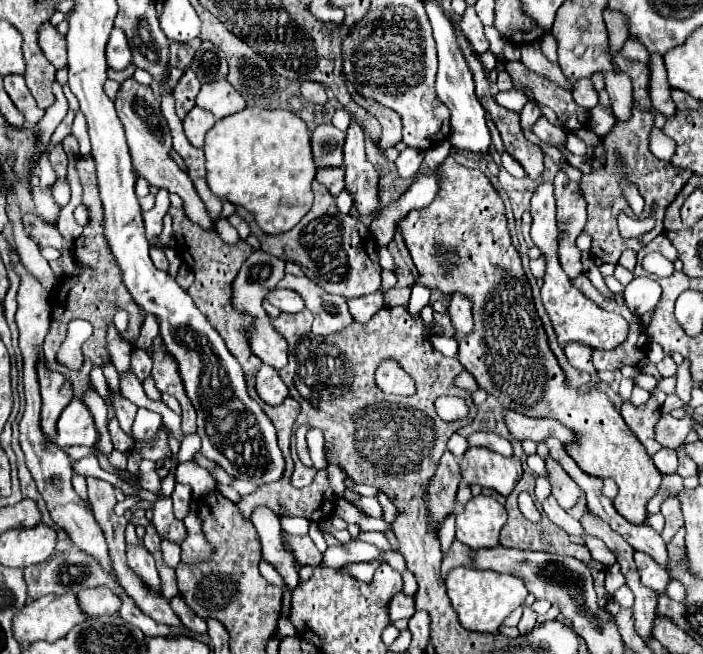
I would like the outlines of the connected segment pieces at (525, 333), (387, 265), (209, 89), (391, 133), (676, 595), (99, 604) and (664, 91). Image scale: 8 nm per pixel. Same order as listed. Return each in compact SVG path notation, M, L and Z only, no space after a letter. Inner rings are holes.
M450 155L438 169L438 185L440 191L434 197L434 203L430 207L410 211L410 215L406 215L402 223L398 223L398 231L402 233L414 265L420 273L420 285L440 289L446 299L452 299L454 293L462 293L472 301L476 333L458 339L458 361L468 373L474 375L478 387L484 389L488 395L496 397L504 407L518 411L526 417L552 417L570 427L574 431L574 441L564 445L568 455L588 475L596 475L602 479L612 477L618 485L618 495L614 499L616 511L630 523L644 523L646 503L658 491L662 475L656 469L652 457L648 457L644 445L626 425L626 421L604 391L592 389L582 393L580 389L566 383L566 375L548 345L546 331L534 309L528 277L506 227L502 199L498 197L490 179L480 169L468 169L458 165L456 159Z
M386 246L378 247L377 253L379 258L379 264L382 267L382 269L392 270L395 272L398 270L398 267L397 265L395 265L393 257L391 256Z
M220 79L218 83L202 85L202 89L196 97L196 105L212 111L216 119L222 119L236 111L242 111L246 107L246 99L242 99L242 95L238 95L234 85L230 85L226 79L224 81Z
M352 93L352 97L358 105L362 105L368 113L372 113L380 121L380 125L382 125L382 139L378 143L380 149L394 147L396 143L402 141L402 119L398 117L396 111L390 111L390 109L378 105L374 99L366 99L358 93Z
M674 579L668 583L668 589L666 589L666 593L668 593L668 597L670 597L670 599L674 599L674 601L682 601L682 599L686 597L684 585L682 585L680 581L674 581Z
M108 587L82 589L76 593L76 597L78 597L82 611L86 611L86 615L90 615L90 617L114 615L114 613L118 613L118 609L122 605L122 599Z
M652 55L652 61L648 67L650 67L650 99L652 99L652 105L658 113L662 113L666 119L670 119L672 113L676 113L676 107L670 99L670 85L666 81L664 59L660 55Z

